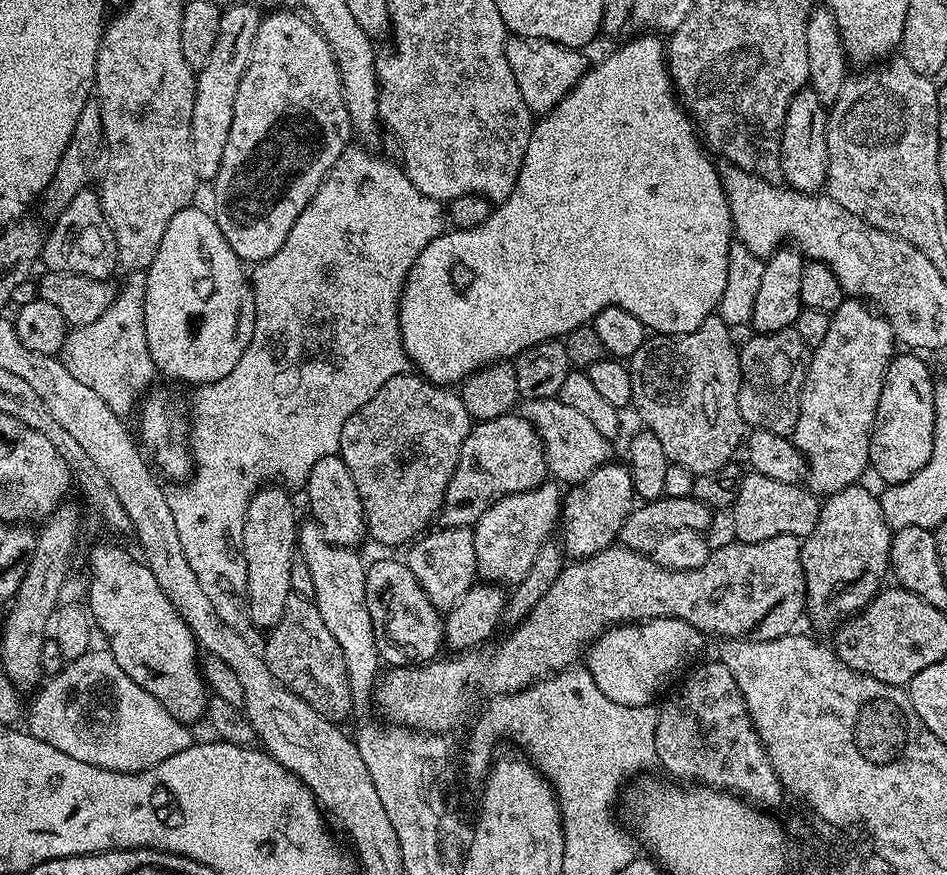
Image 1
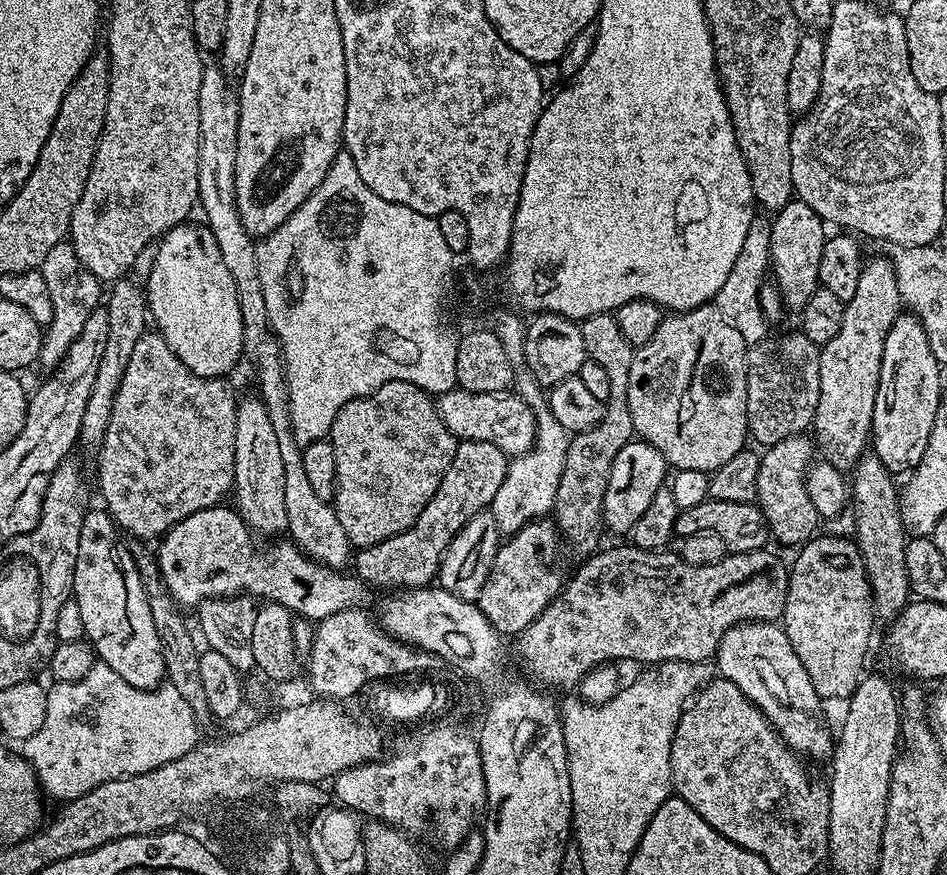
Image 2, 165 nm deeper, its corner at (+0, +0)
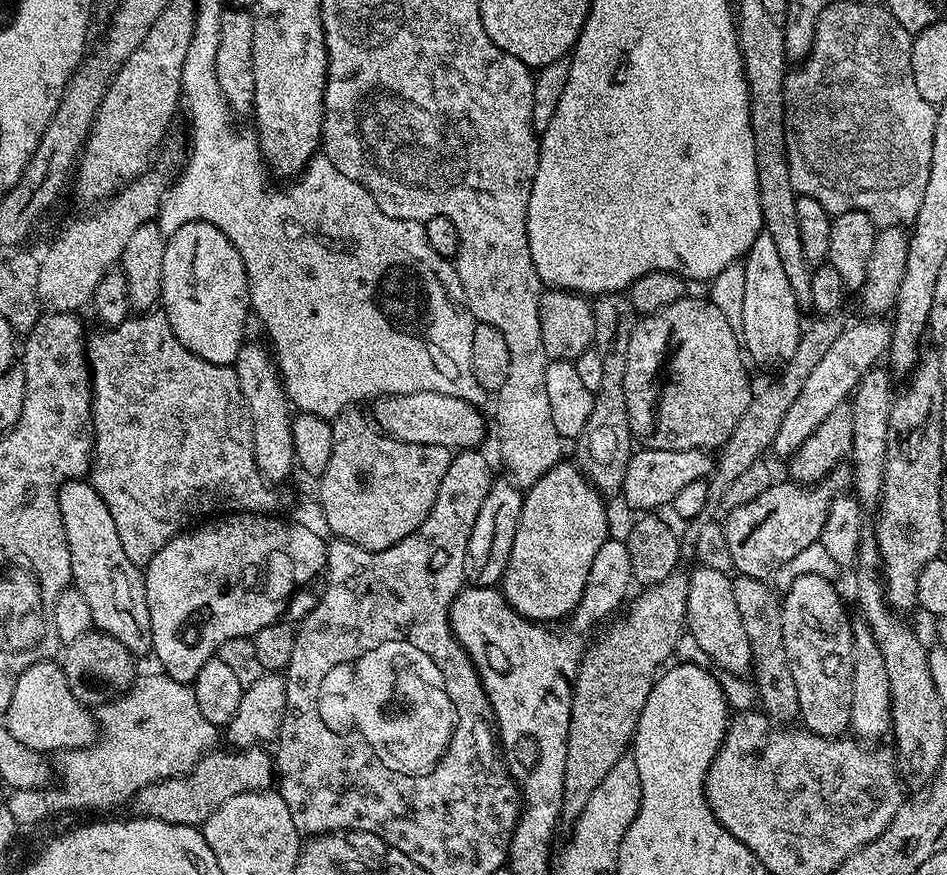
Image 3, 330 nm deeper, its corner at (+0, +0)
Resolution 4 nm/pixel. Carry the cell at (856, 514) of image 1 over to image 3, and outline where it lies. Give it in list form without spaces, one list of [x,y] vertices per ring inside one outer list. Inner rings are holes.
[[[802,574],[802,578],[796,578],[783,593],[780,609],[782,610],[782,642],[786,650],[790,674],[794,674],[794,686],[798,686],[799,719],[807,731],[819,736],[840,738],[850,728],[854,638],[852,620],[844,609],[844,600],[840,597],[839,590],[832,583],[833,581],[827,576]]]

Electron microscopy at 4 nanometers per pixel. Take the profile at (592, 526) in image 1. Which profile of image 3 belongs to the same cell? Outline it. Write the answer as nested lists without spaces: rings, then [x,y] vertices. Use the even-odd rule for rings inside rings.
[[[641,447],[633,451],[630,462],[626,466],[626,478],[622,489],[622,500],[625,500],[632,508],[637,508],[637,513],[648,514],[660,507],[671,505],[674,494],[679,494],[689,482],[708,480],[714,469],[714,460],[705,449],[694,450],[654,450],[653,448]]]

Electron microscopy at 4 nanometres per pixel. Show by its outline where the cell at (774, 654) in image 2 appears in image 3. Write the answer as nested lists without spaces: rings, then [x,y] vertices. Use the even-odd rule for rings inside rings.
[[[699,566],[691,569],[686,628],[694,642],[706,650],[715,667],[744,674],[752,667],[752,647],[750,638],[746,638],[746,626],[742,626],[742,618],[738,614],[732,581],[733,577],[726,572]]]

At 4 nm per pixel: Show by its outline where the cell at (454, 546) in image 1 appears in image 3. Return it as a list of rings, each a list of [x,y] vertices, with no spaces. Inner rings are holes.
[[[493,479],[492,488],[486,494],[486,502],[482,502],[482,510],[478,510],[478,518],[474,518],[474,530],[470,530],[470,542],[466,546],[466,566],[464,575],[469,585],[477,588],[495,588],[504,579],[504,571],[510,562],[510,549],[514,547],[514,534],[518,534],[518,518],[522,514],[524,492],[512,483],[511,479]]]

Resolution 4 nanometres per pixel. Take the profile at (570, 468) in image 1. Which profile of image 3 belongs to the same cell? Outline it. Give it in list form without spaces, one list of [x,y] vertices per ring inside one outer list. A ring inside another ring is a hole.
[[[407,392],[379,397],[372,406],[370,416],[375,427],[384,435],[393,436],[395,440],[426,446],[446,446],[449,450],[472,450],[484,440],[484,416],[479,412],[481,409],[466,402],[461,396]]]

